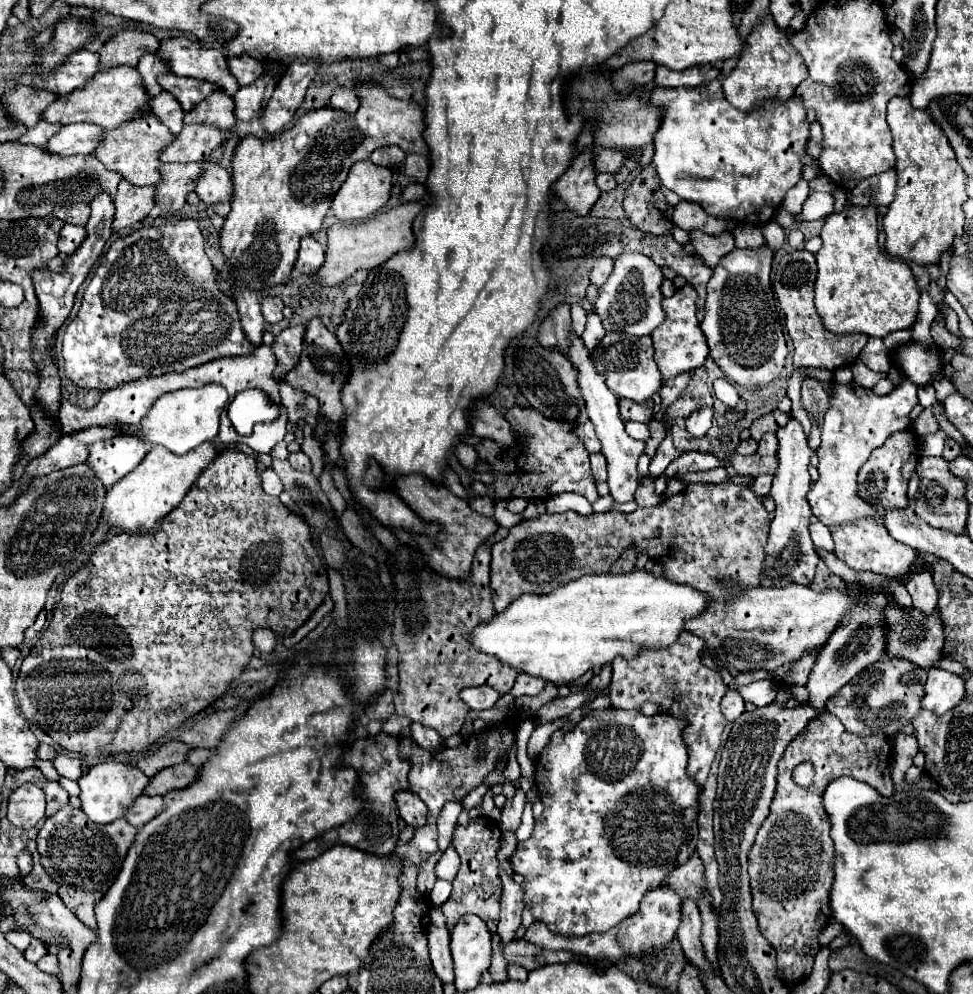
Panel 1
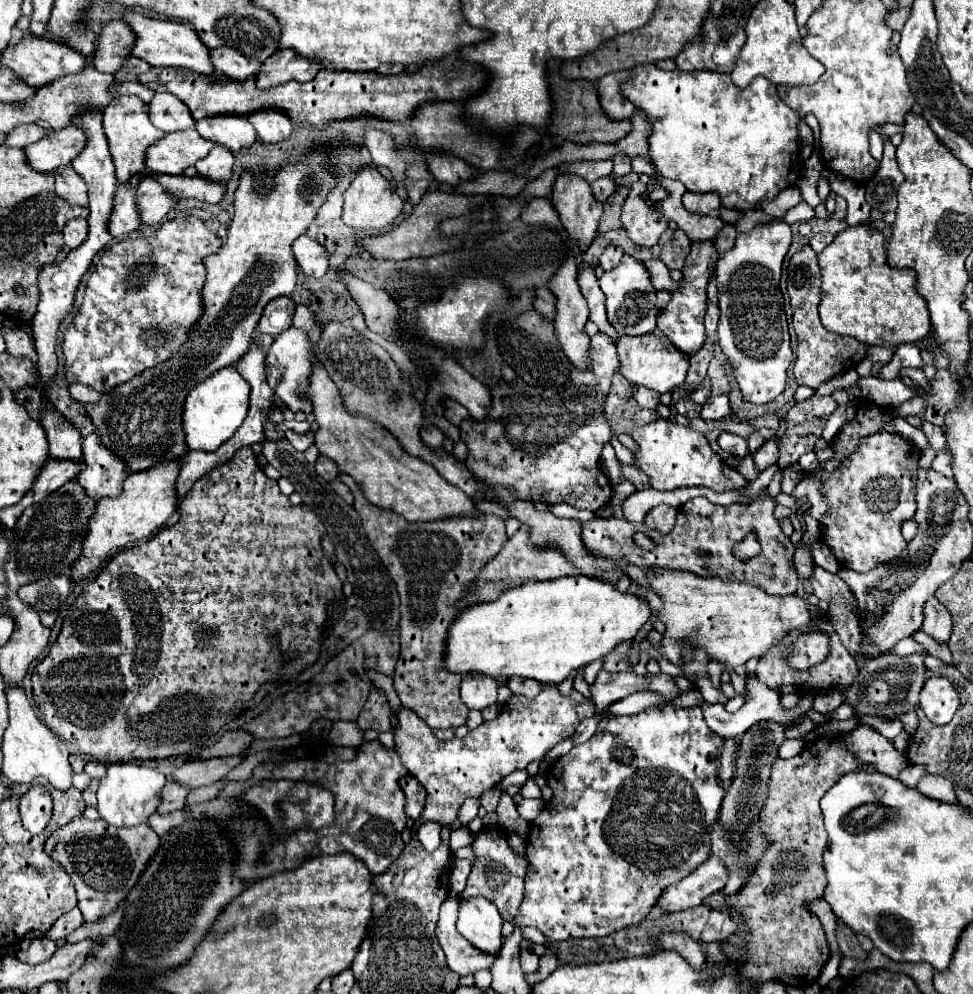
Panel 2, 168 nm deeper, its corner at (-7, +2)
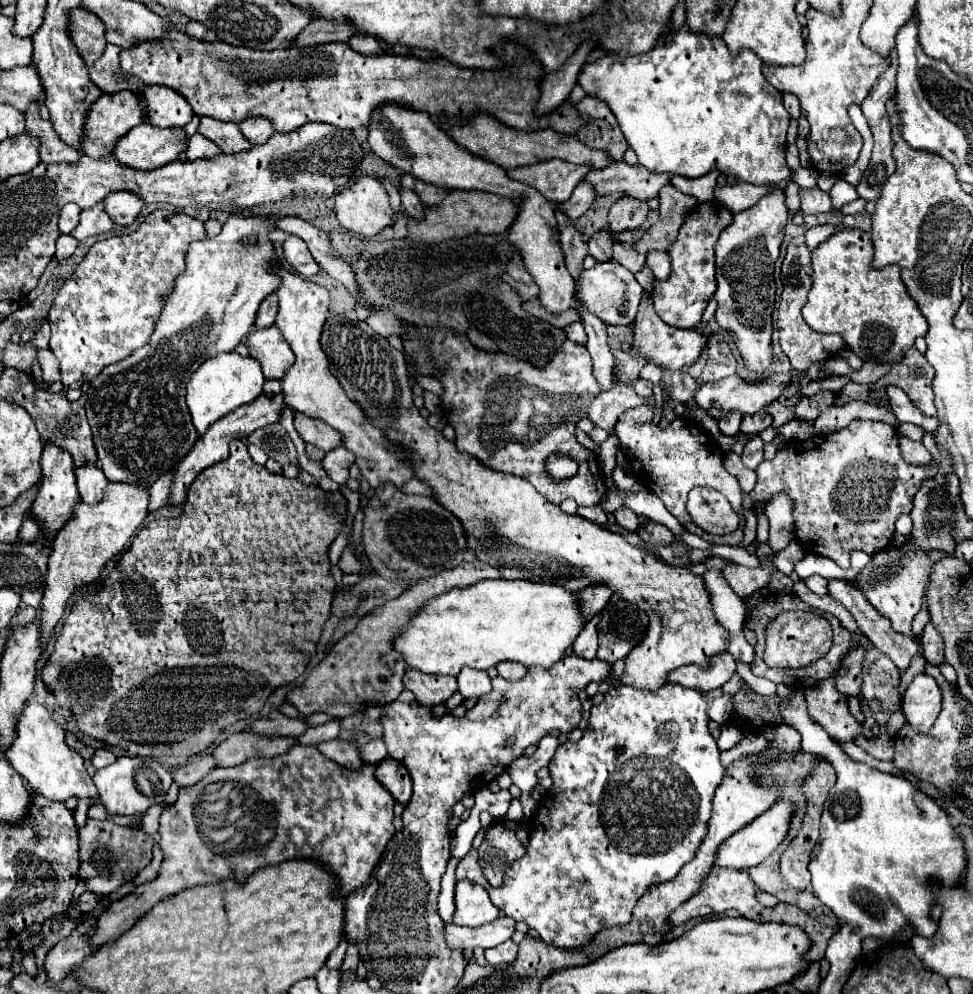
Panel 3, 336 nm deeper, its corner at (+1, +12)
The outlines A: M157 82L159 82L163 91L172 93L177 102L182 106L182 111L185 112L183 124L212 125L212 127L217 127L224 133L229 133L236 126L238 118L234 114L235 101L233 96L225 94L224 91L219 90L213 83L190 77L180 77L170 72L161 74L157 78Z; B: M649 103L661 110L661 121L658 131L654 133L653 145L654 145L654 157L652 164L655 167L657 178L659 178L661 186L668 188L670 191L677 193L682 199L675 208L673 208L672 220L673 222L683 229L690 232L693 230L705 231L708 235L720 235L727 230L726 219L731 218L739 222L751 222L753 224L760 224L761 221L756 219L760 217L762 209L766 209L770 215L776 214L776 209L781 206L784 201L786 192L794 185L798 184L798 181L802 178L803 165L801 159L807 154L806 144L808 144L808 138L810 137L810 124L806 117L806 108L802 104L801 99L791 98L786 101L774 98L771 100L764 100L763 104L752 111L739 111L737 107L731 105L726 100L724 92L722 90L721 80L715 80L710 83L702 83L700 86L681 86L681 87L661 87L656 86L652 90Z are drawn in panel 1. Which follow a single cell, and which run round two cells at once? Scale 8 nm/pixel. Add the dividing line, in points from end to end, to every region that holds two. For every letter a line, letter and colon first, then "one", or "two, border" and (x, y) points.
A: two, border (218, 89), (205, 96), (185, 113)
B: two, border (682, 200), (693, 201), (709, 214), (725, 220)

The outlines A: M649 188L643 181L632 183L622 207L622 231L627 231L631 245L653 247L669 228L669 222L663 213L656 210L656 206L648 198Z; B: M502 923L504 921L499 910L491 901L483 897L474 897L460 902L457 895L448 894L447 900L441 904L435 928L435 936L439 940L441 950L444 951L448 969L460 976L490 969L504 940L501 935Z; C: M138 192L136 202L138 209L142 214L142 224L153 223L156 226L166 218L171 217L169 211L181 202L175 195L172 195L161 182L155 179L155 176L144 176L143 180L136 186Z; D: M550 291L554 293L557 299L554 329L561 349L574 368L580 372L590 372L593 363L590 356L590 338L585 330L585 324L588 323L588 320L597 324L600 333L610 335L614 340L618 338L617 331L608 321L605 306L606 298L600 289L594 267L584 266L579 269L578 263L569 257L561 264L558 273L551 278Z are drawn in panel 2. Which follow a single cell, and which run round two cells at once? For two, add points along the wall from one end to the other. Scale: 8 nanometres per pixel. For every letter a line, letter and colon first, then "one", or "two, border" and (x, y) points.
A: one
B: two, border (460, 902), (455, 922), (456, 928), (480, 951), (495, 956)
C: one
D: two, border (579, 269), (576, 281), (587, 303), (589, 319)

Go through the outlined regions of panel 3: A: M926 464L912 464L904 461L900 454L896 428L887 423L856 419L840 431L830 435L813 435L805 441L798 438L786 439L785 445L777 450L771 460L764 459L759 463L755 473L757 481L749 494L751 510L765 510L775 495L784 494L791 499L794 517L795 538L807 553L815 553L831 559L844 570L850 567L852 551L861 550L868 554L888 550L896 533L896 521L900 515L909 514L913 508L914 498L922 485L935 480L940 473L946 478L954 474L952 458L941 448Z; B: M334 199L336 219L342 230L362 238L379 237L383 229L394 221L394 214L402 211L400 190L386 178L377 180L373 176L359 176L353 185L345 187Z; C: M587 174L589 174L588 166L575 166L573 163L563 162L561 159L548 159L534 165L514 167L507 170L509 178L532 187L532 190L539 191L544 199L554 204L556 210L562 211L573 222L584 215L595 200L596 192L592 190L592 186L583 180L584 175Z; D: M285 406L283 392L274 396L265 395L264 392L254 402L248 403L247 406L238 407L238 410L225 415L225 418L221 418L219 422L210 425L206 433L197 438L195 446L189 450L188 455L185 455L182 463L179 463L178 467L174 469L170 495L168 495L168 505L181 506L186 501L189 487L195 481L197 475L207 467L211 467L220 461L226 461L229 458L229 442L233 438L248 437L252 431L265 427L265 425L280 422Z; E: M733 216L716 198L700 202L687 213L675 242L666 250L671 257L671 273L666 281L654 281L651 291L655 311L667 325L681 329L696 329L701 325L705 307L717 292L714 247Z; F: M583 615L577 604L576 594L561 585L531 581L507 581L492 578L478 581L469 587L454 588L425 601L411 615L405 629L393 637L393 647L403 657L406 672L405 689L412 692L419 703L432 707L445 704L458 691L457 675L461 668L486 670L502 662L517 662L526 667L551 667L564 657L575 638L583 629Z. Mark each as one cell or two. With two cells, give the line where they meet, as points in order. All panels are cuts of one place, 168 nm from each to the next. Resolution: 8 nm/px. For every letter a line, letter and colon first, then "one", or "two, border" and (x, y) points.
A: one
B: two, border (381, 180), (380, 182), (388, 195), (389, 204), (394, 213)
C: two, border (582, 180), (574, 187), (566, 200), (554, 204)
D: one
E: one
F: two, border (407, 669), (415, 669), (430, 674), (451, 675), (455, 678)

